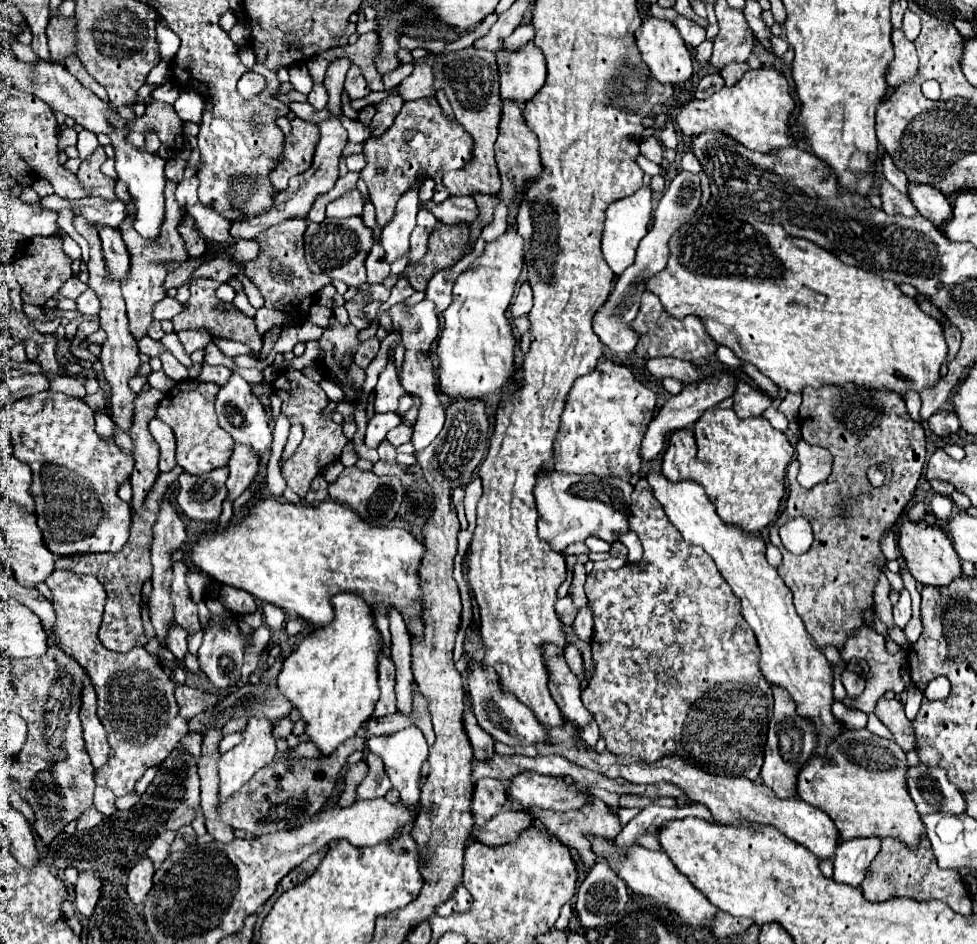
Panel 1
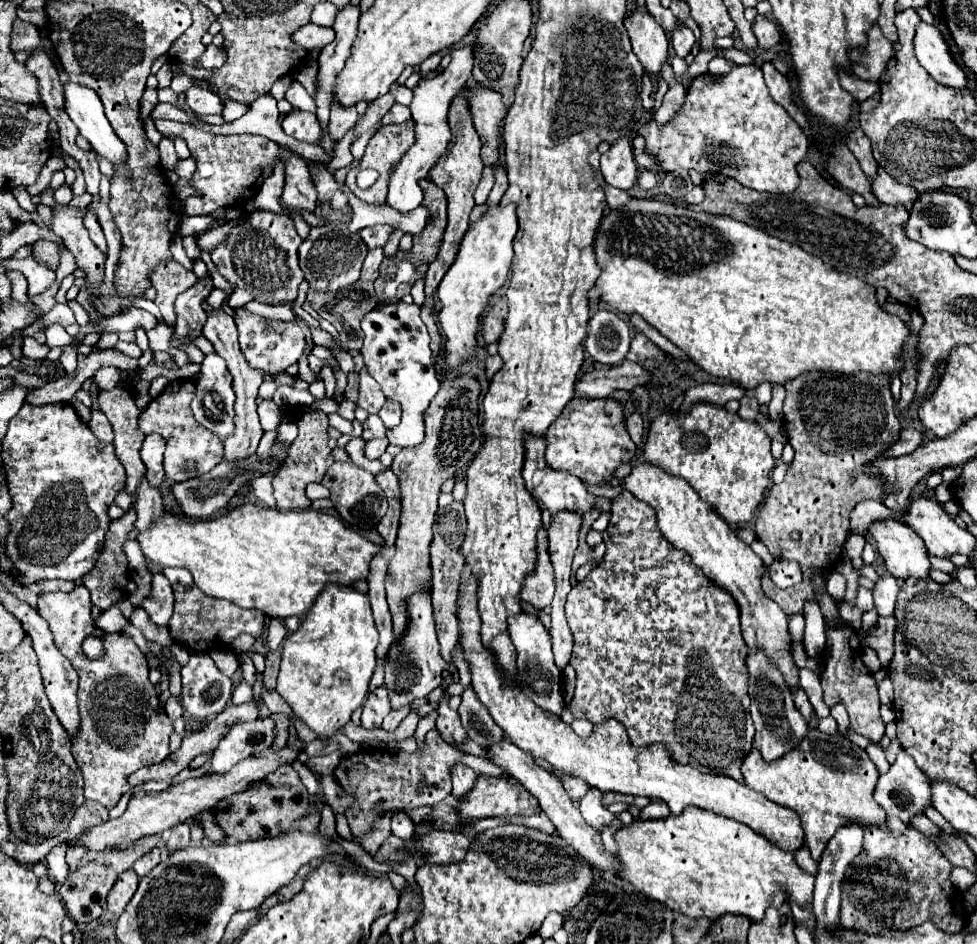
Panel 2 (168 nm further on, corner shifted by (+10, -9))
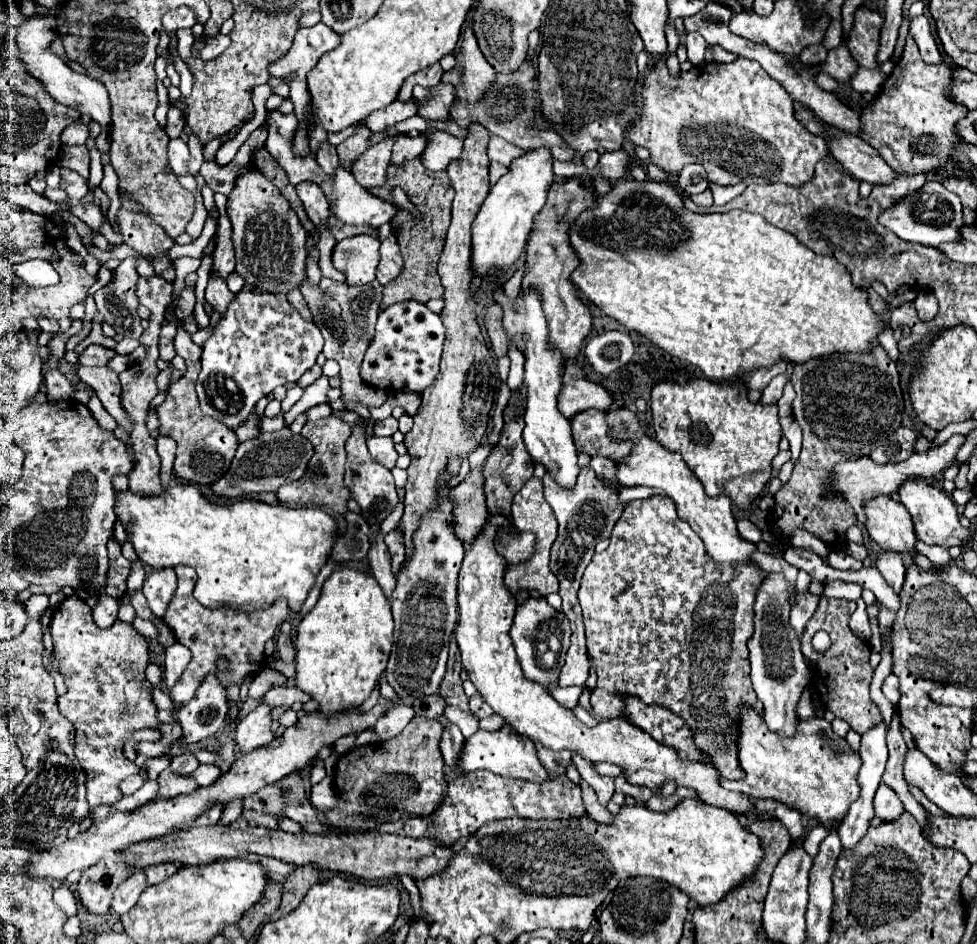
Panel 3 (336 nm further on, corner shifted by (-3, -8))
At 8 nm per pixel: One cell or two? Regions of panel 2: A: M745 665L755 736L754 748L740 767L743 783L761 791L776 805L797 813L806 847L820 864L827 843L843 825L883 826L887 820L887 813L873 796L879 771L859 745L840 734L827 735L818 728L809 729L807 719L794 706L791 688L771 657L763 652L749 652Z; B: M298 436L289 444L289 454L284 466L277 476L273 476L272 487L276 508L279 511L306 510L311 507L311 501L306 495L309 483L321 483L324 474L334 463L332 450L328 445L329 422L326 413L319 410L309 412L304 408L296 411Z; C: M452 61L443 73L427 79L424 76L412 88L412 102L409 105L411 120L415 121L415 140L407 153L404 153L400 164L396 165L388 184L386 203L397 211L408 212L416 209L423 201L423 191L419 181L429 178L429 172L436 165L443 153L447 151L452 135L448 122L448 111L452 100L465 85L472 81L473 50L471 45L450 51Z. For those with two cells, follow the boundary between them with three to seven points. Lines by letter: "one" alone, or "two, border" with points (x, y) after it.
A: two, border (809, 729), (790, 751), (769, 761), (765, 761), (754, 747)
B: one
C: one

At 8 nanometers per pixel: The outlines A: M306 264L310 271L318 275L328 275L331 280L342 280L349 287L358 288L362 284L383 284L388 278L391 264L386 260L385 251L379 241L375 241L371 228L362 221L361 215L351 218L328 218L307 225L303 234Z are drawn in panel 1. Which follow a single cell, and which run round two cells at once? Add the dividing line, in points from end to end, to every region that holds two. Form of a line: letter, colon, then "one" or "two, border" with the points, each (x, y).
A: two, border (375, 241), (371, 245), (364, 261), (366, 282)

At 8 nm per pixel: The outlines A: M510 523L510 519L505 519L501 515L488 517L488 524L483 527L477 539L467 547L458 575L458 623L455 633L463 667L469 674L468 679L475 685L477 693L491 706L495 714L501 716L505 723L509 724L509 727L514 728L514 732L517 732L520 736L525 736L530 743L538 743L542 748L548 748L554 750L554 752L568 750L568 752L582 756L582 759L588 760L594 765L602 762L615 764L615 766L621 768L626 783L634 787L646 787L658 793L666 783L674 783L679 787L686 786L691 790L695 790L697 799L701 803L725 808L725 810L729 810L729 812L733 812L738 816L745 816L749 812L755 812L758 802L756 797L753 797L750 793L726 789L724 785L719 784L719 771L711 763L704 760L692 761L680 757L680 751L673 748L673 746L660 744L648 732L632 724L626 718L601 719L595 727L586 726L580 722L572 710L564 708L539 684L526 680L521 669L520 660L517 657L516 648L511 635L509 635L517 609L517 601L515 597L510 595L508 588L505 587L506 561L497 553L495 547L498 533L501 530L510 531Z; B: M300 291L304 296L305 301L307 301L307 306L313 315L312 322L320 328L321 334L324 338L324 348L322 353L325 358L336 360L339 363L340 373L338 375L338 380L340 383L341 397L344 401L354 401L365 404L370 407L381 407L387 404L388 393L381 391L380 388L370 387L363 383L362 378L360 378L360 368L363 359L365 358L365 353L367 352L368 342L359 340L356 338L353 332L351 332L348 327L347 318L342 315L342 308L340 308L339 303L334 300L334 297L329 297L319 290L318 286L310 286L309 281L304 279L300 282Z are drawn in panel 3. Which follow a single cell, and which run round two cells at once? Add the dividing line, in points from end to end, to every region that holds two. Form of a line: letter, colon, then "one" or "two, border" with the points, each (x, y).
A: one
B: one

